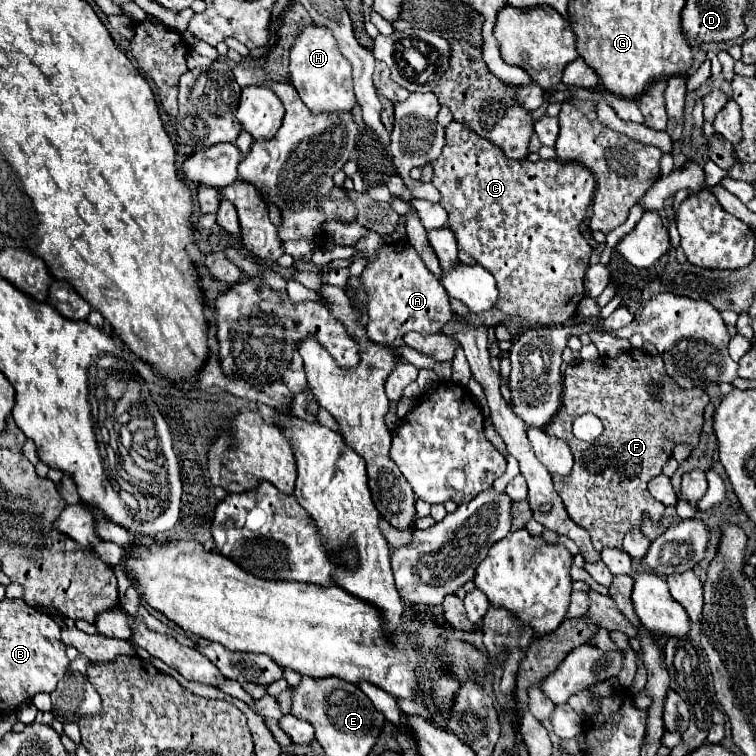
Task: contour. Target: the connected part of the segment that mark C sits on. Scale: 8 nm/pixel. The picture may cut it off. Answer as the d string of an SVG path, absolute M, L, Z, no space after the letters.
M449 123L447 143L437 161L431 161L433 167L433 185L441 193L441 207L449 215L449 229L455 233L459 247L469 253L479 265L491 271L499 285L499 301L495 309L485 319L467 319L475 325L497 325L507 315L519 315L529 323L541 325L559 325L569 321L579 301L585 297L583 277L587 263L577 263L579 259L589 261L591 247L583 239L579 225L587 215L587 207L595 195L595 177L593 173L573 161L537 161L531 163L507 159L493 143L475 135L469 127L459 123Z

